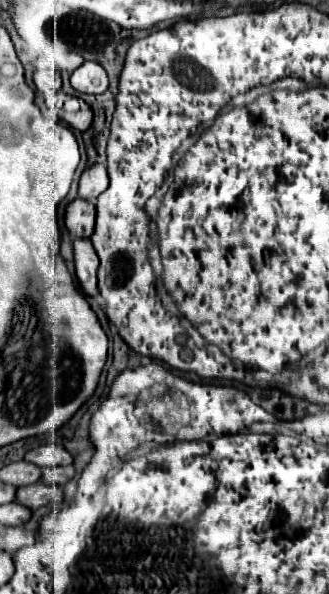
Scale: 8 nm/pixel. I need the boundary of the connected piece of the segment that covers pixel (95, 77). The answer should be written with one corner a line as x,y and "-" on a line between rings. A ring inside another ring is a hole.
85,61
71,73
71,87
79,93
103,93
107,85
107,73
95,61

